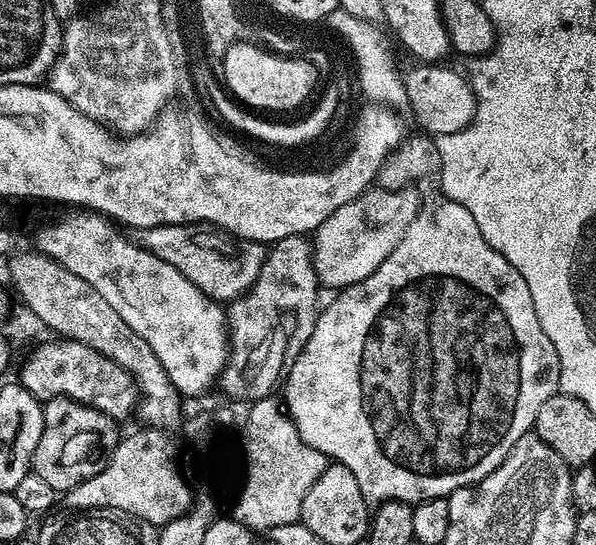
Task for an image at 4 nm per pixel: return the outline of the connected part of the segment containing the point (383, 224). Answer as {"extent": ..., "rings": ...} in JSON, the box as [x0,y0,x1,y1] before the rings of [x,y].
{"extent":[311,186,420,290],"rings":[[[375,186],[339,206],[313,232],[311,263],[316,281],[332,290],[340,290],[369,277],[414,220],[420,201],[420,197],[409,188],[384,190]]]}

